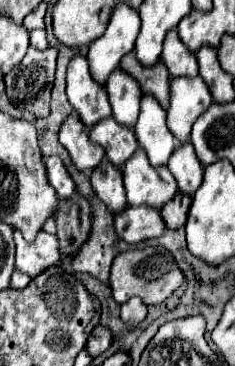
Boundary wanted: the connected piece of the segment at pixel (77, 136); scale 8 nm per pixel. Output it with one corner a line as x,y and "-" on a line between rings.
69,114
63,120
59,130
59,142
69,150
75,166
83,172
93,170
105,156
105,150
89,140
89,130
77,114

